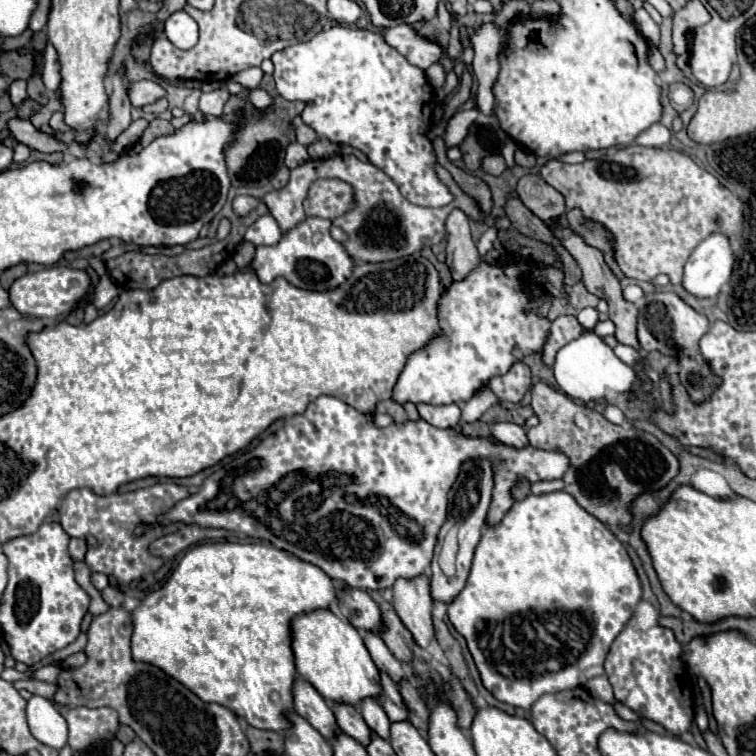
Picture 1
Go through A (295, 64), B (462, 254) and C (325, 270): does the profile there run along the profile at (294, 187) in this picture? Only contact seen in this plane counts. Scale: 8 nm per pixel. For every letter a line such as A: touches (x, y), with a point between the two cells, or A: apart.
A: touches (405, 196)
B: touches (448, 215)
C: touches (348, 253)

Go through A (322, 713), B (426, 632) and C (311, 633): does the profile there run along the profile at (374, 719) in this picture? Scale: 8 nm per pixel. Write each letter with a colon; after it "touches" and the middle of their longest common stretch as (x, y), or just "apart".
A: apart
B: apart
C: touches (366, 698)

